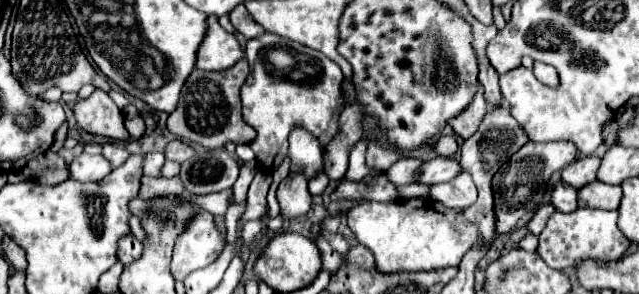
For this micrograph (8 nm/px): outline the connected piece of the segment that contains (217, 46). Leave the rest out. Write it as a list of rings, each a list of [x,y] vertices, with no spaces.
[[[209,16],[209,30],[199,48],[197,68],[209,70],[209,72],[221,72],[221,70],[235,66],[243,56],[245,54],[237,42],[237,38],[233,34],[225,32],[219,26],[215,16]]]

